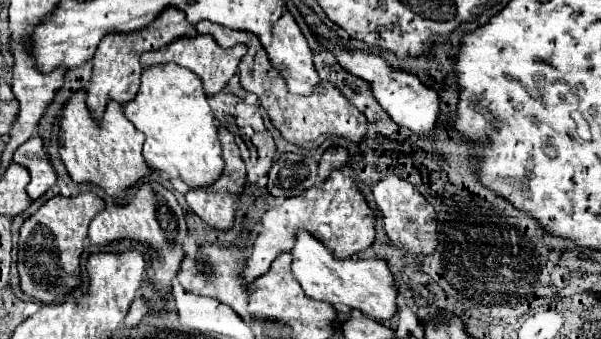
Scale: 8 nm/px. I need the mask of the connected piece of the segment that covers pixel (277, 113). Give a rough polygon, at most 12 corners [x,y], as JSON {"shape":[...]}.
{"shape":[[199,21],[223,49],[247,45],[241,87],[301,149],[333,135],[361,143],[367,119],[335,85],[291,95],[267,53],[243,31]]}

